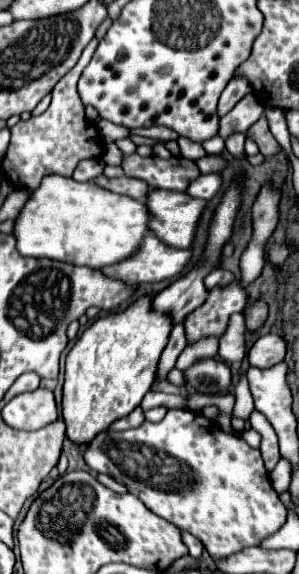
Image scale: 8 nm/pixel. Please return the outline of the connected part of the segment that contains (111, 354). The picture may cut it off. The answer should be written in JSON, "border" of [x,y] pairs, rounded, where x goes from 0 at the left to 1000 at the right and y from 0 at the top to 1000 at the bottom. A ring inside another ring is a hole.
{"border":[[[485,512],[418,540],[324,554],[251,596],[217,624],[211,732],[244,770],[298,774],[318,756],[445,718],[498,683],[525,631],[559,603],[579,561],[565,547],[512,540],[518,512]]]}

